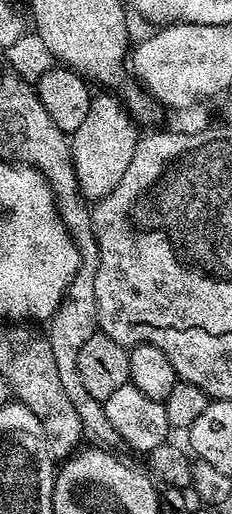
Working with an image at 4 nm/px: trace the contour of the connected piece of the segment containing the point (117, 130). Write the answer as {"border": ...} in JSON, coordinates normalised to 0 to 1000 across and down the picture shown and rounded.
{"border":[[[453,185],[470,187],[401,187],[392,206],[375,214],[375,230],[358,230],[341,253],[306,261],[297,284],[341,370],[388,393],[435,389],[461,377],[478,377],[496,362],[513,362],[513,352],[565,315],[565,300],[582,300],[582,284],[599,270],[595,243],[539,204],[500,185]]]}

